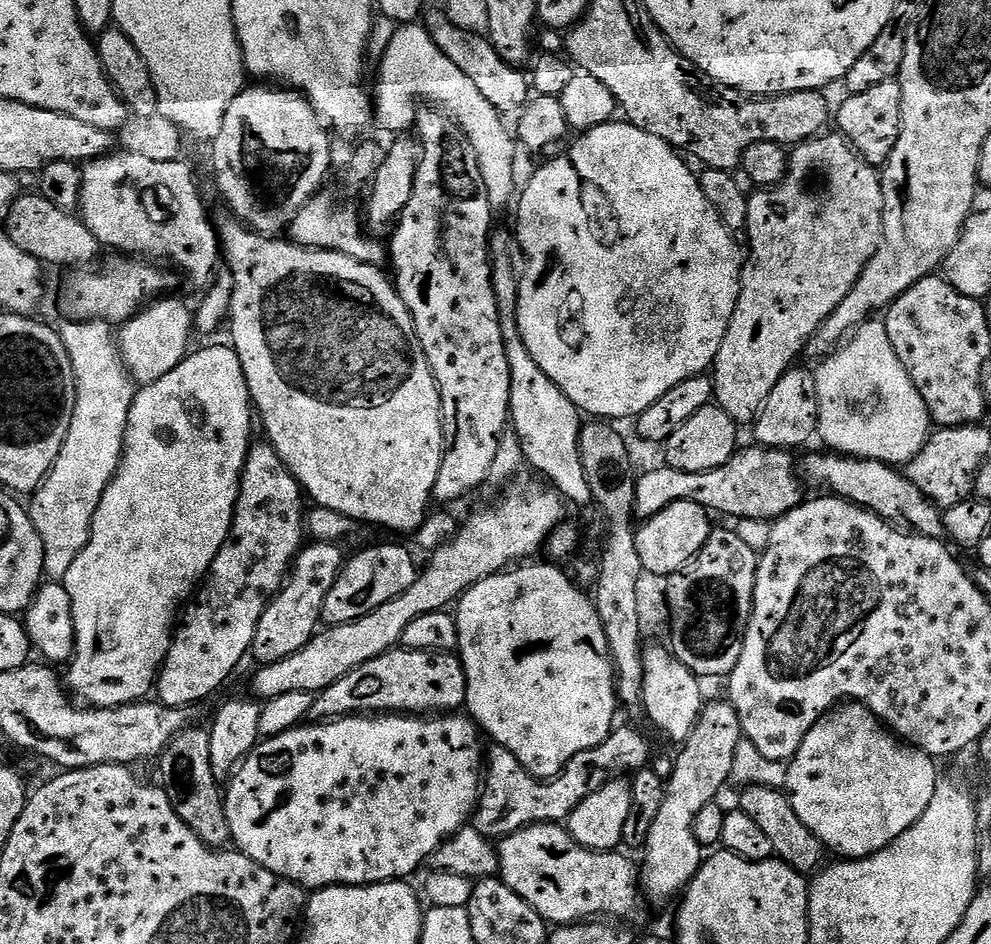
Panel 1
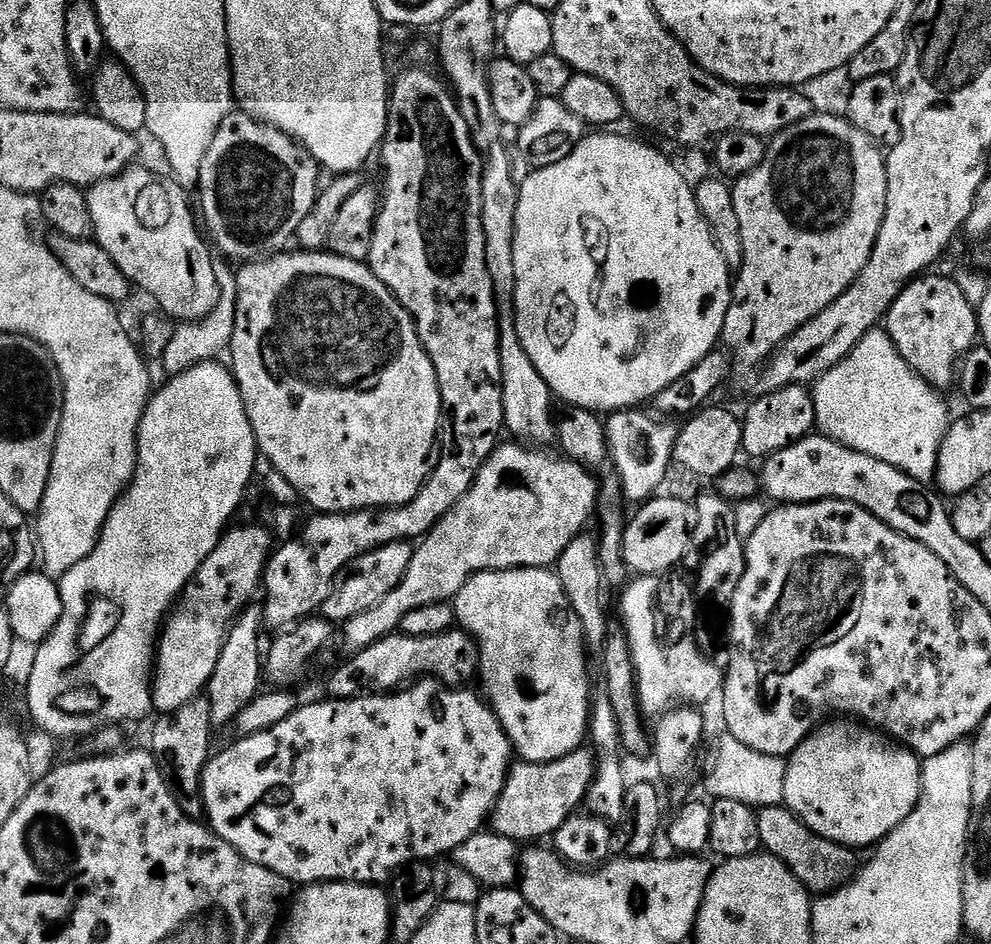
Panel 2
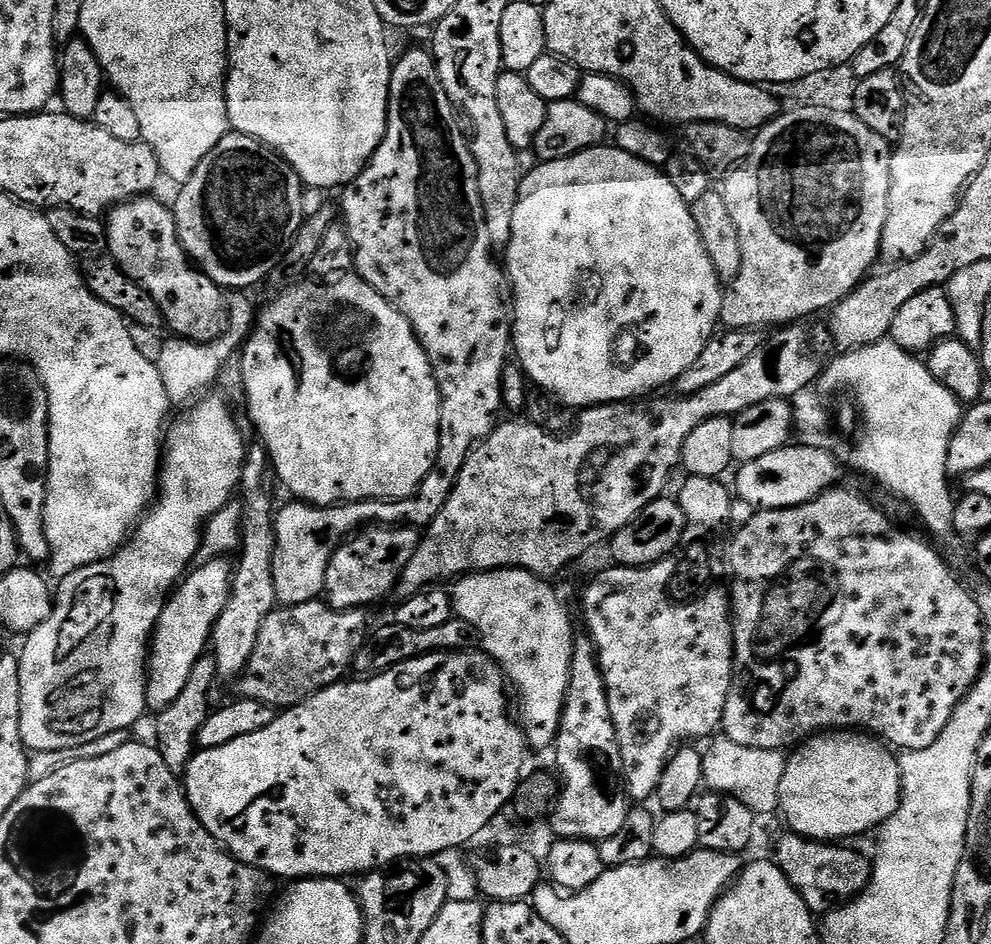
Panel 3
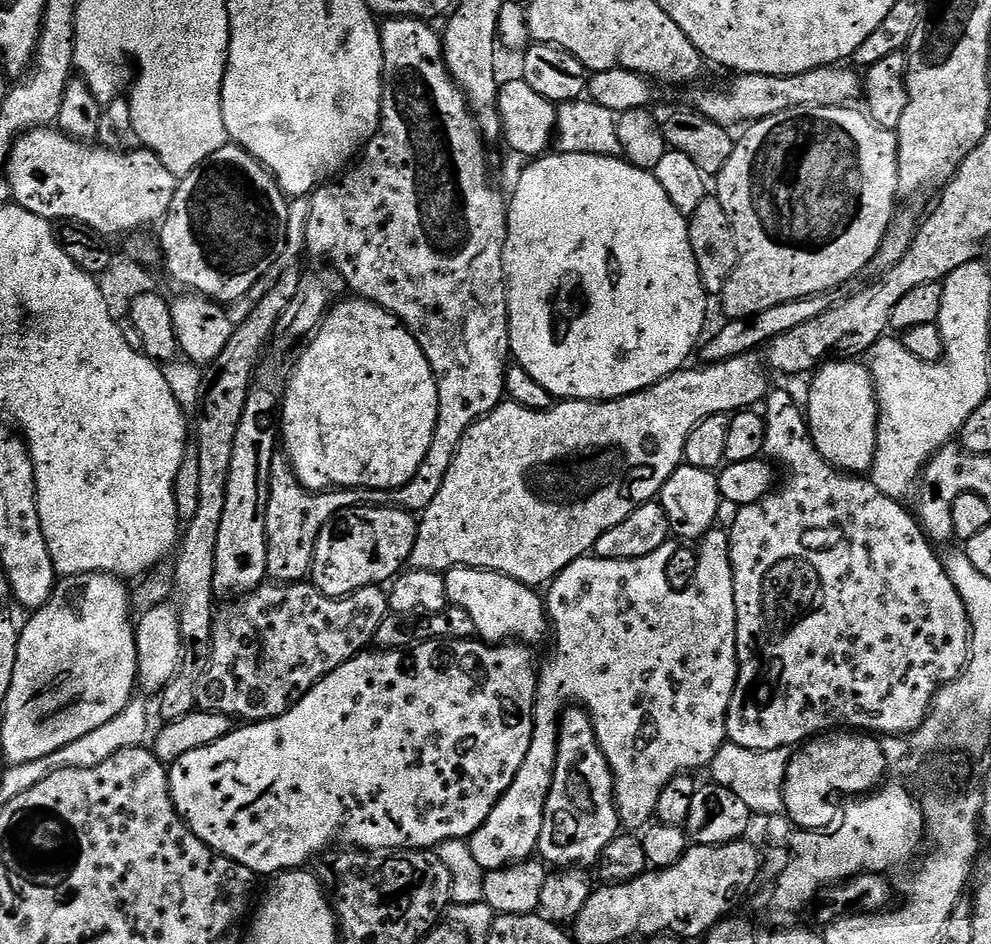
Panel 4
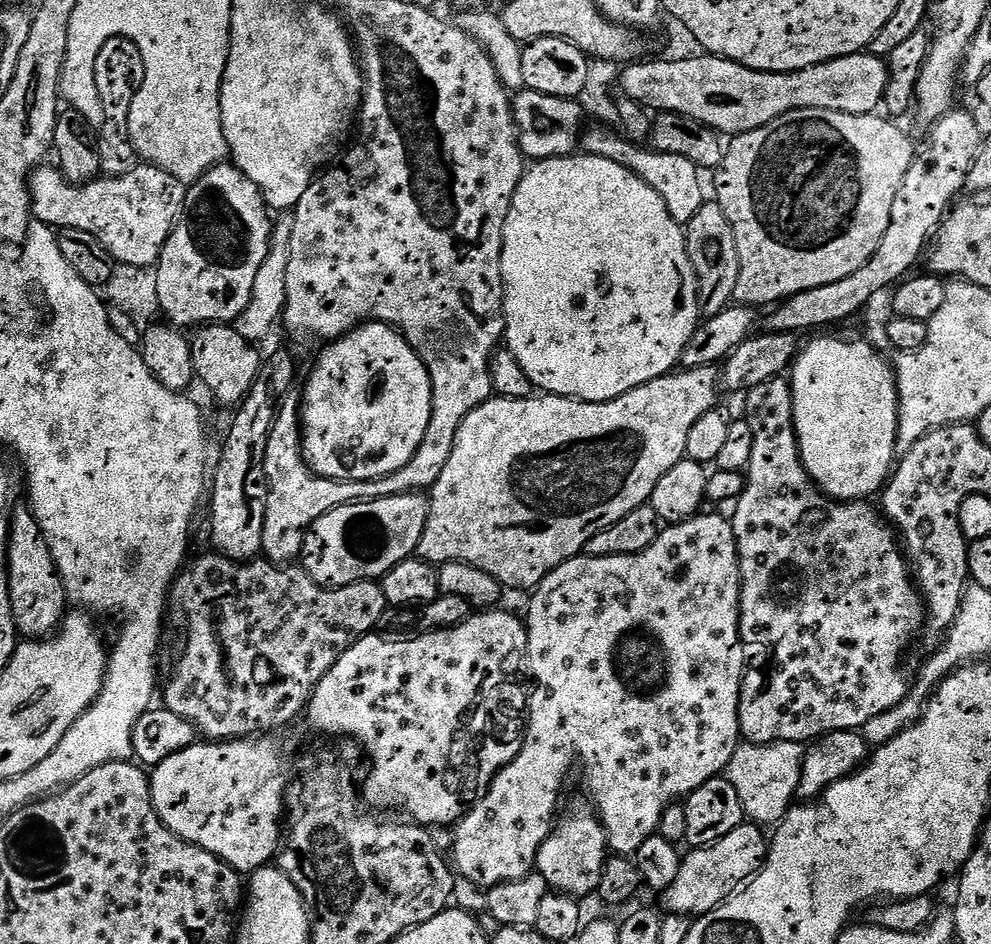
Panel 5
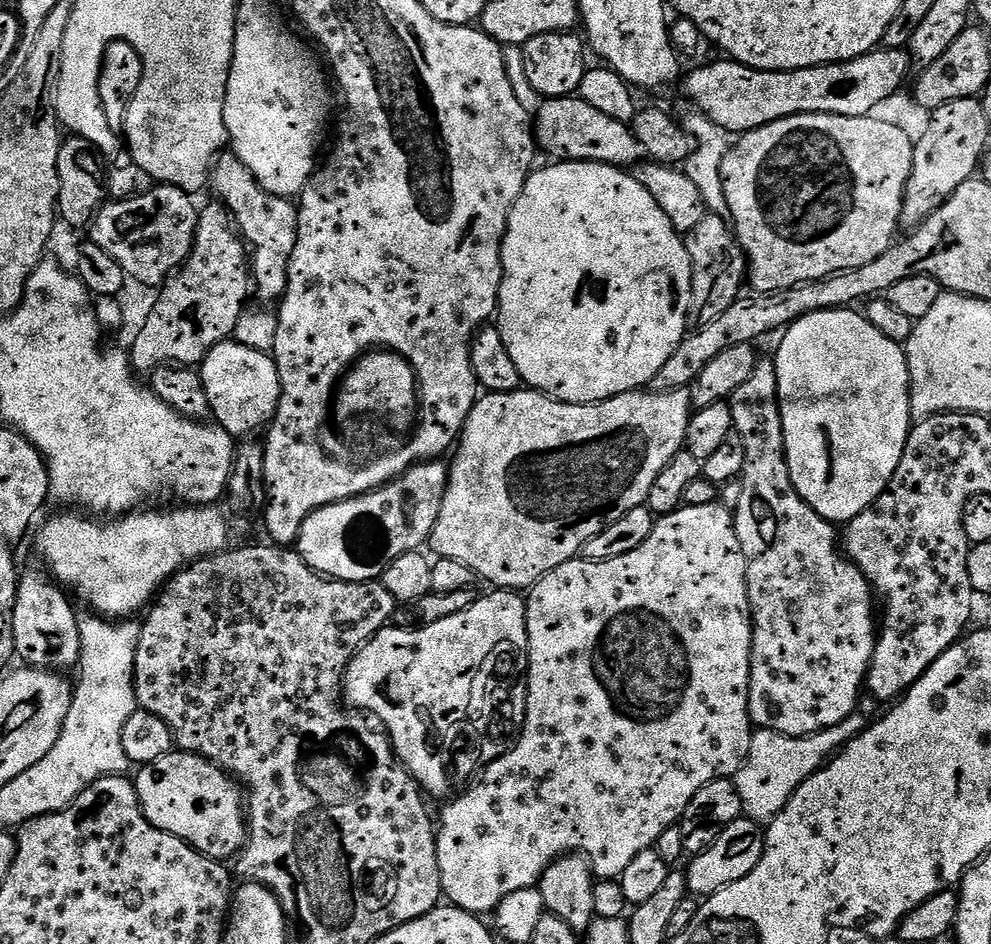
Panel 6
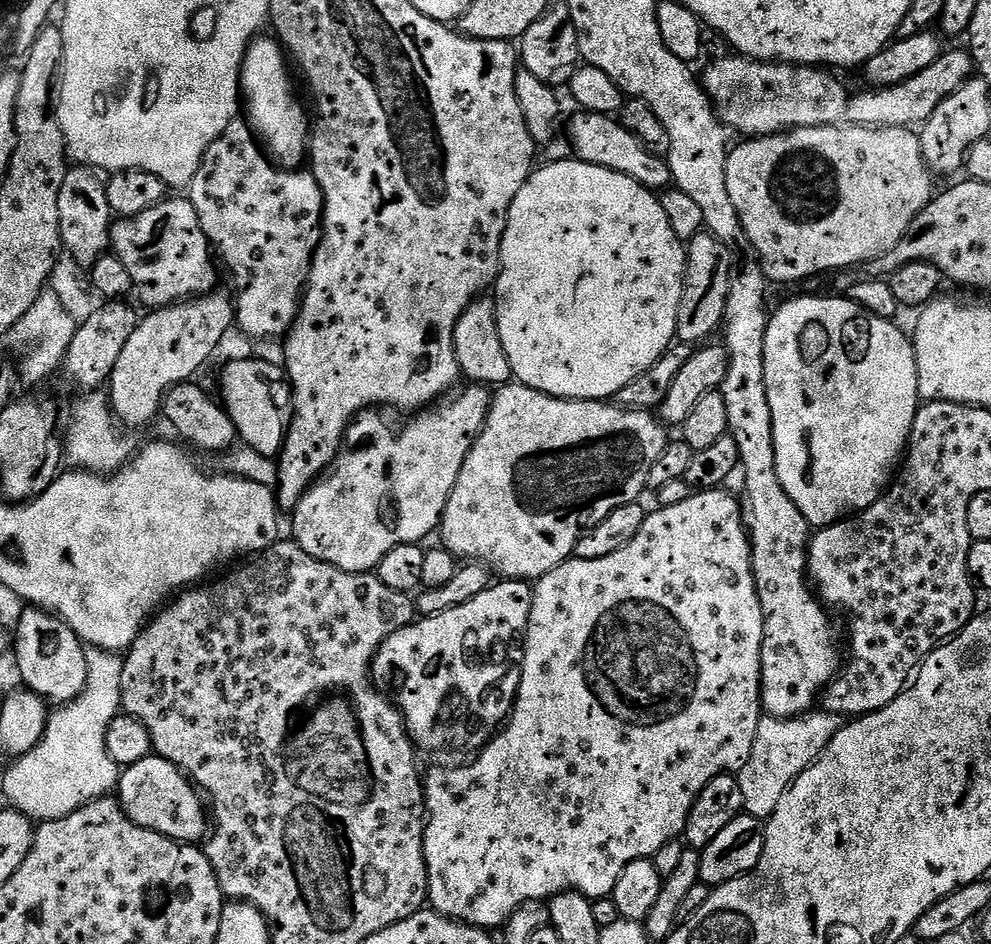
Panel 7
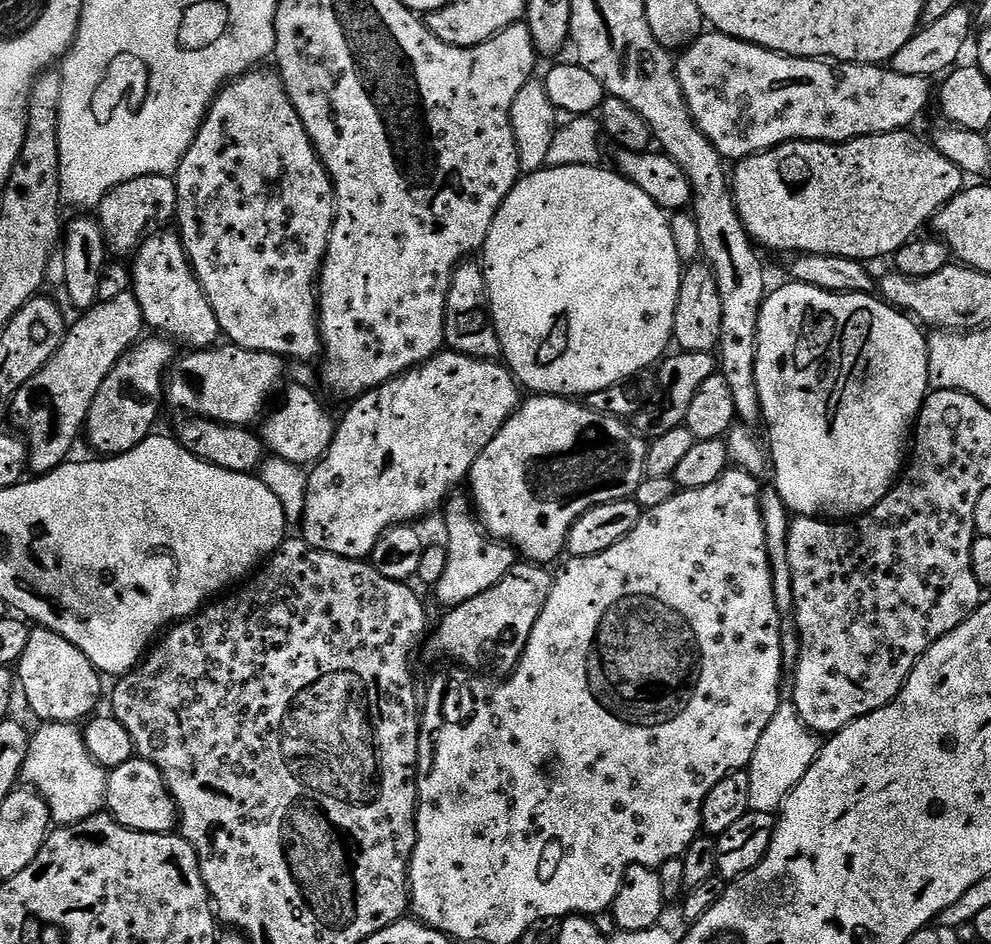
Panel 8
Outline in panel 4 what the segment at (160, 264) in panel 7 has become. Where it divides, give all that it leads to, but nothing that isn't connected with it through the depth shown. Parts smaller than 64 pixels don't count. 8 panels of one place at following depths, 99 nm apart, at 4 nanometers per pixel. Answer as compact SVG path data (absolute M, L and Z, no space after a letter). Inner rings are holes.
M55 127L35 128L19 136L12 144L6 161L8 185L12 200L21 208L38 214L49 222L75 222L89 224L103 236L115 238L139 228L159 225L168 215L174 202L178 178L162 166L160 157L141 146L131 152L114 152L103 146L89 146L87 143L72 140Z

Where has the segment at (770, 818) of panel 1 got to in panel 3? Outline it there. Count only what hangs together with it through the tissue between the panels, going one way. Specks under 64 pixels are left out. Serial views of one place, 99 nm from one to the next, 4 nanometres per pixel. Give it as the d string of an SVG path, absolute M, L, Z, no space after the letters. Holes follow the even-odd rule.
M789 831L776 844L774 862L790 878L790 882L802 894L802 902L817 917L823 918L843 904L863 892L864 887L872 877L873 861L868 860L860 852L852 848L844 848L840 842L825 842L809 840L807 836L800 836L797 832Z

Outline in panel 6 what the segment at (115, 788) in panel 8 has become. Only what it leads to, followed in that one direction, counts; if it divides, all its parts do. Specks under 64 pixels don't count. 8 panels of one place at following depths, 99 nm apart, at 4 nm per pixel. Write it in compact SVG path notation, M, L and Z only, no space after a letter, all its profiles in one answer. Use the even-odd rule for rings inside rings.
M173 750L137 772L140 773L134 776L134 783L140 809L158 830L182 838L211 860L231 861L243 848L249 834L246 796L223 768L193 752Z

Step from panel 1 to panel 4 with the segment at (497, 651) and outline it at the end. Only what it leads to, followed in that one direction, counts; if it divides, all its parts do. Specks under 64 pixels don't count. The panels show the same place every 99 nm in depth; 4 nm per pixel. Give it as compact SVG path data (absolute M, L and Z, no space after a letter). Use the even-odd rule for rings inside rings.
M451 568L444 573L444 581L449 605L470 614L479 639L489 644L523 642L533 646L542 643L544 635L549 635L545 597L530 585L485 568Z

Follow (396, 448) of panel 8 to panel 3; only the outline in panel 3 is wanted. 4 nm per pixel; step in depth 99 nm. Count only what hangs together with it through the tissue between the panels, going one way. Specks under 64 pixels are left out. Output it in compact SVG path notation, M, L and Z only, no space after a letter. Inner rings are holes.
M368 526L345 539L345 544L337 543L326 570L323 595L327 603L334 608L364 608L391 593L420 538L417 529L407 526Z

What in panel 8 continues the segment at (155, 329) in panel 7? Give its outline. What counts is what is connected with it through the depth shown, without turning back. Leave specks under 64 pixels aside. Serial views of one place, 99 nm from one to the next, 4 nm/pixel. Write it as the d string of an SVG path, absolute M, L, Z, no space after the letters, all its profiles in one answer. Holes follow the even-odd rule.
M168 338L141 339L128 350L106 375L90 406L86 425L86 440L93 453L101 457L121 456L138 446L147 436L153 435L156 419L160 416L160 404L166 400L166 377L177 359L173 341Z

